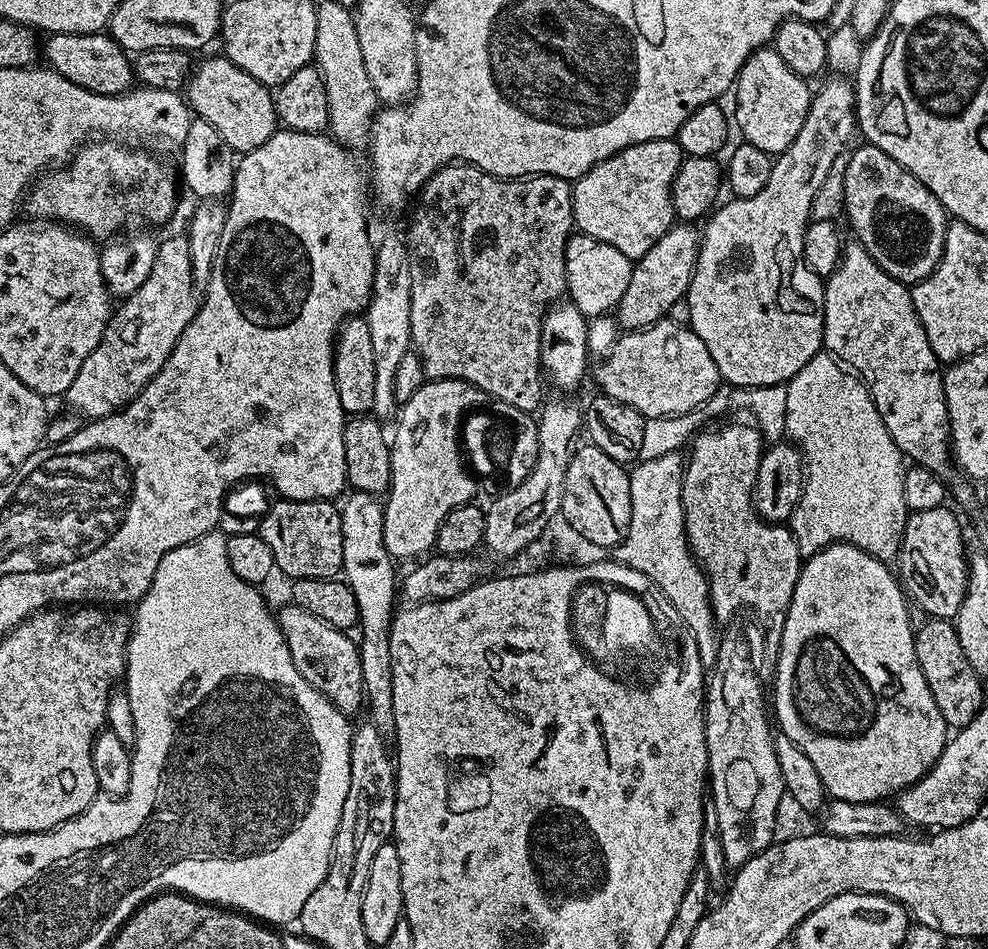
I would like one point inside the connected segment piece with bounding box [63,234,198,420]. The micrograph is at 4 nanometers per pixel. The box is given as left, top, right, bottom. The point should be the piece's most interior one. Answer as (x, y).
(140, 335)

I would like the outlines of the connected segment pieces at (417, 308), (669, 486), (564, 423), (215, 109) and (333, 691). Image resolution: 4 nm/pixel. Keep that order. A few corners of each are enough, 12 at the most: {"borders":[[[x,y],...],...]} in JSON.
{"borders":[[[445,164],[406,243],[412,348],[535,413],[572,184]],[[679,451],[630,472],[614,559],[668,599],[706,670],[721,633],[684,529]],[[582,408],[538,412],[538,462],[484,513],[483,547],[518,554],[561,512]],[[223,54],[193,67],[189,109],[233,153],[278,131],[276,101]],[[291,602],[278,612],[298,674],[343,716],[366,704],[357,641]]]}

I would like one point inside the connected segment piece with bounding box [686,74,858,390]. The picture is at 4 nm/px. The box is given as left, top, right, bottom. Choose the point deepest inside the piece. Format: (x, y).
(759, 309)

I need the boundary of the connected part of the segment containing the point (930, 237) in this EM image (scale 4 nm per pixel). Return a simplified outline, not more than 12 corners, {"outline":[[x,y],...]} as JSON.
{"outline":[[864,142],[845,174],[855,243],[909,286],[938,266],[950,217]]}

